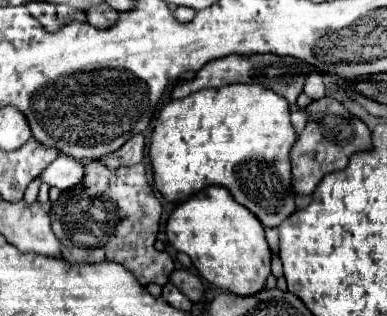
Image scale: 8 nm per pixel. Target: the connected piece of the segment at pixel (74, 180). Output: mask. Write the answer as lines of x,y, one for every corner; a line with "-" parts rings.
59,154
57,160
53,160
41,174
39,180
49,184
49,186
57,186
59,190
63,188
73,188
77,184
81,184
83,178
83,162
69,158
65,154

